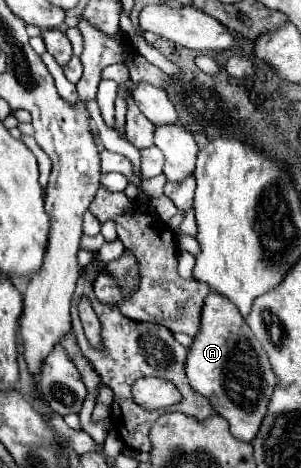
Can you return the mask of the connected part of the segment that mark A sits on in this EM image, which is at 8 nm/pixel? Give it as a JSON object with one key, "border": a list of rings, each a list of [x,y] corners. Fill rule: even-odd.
{"border":[[[209,293],[201,311],[201,327],[193,337],[193,343],[185,359],[185,375],[195,393],[209,399],[215,411],[229,421],[231,433],[251,443],[263,411],[267,409],[267,399],[271,389],[275,389],[275,375],[267,363],[267,355],[255,335],[247,329],[245,319],[223,299],[223,295]]]}

